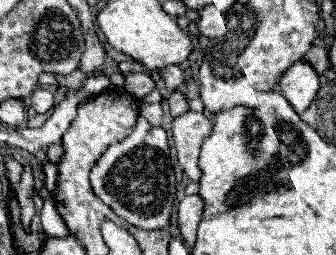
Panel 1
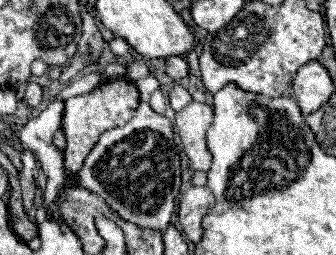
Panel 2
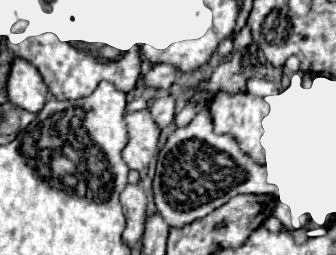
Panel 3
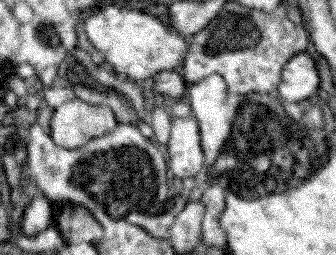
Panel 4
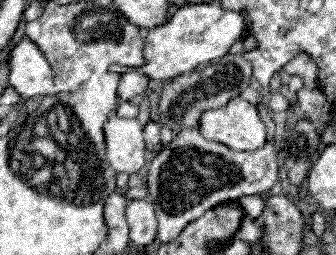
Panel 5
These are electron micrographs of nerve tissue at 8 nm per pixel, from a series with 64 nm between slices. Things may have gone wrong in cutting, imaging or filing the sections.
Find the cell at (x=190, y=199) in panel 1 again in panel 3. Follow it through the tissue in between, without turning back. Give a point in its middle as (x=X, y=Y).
(x=133, y=200)

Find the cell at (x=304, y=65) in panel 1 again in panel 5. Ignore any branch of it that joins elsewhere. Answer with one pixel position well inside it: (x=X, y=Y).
(x=29, y=73)

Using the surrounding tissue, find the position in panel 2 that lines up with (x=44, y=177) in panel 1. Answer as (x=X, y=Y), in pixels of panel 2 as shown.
(x=44, y=170)

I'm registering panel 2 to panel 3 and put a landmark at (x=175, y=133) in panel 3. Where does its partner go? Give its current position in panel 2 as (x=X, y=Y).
(x=165, y=126)

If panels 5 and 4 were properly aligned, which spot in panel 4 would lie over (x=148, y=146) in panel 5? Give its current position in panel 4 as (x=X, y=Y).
(x=166, y=151)

